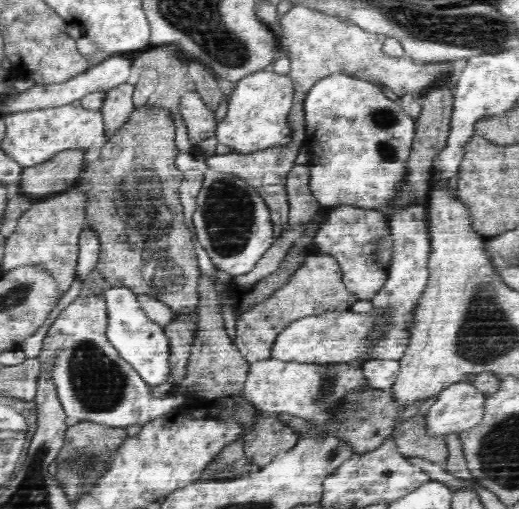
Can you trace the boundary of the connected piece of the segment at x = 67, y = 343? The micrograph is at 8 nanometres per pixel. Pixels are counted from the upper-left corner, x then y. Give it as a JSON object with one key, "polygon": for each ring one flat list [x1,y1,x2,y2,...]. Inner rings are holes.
{"polygon":[[86,293,62,310,48,328,45,346,38,358,40,366,46,361,52,361,54,365,50,377,56,383,56,393,66,416,126,429,131,424,146,426,164,411,187,402,187,398,182,396,152,397,151,386,108,341,107,326,105,298]]}

